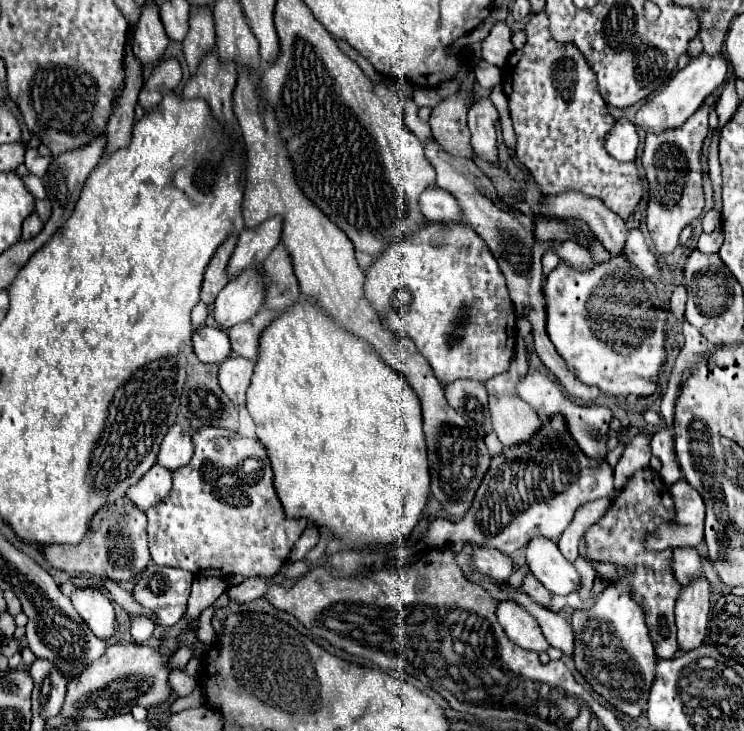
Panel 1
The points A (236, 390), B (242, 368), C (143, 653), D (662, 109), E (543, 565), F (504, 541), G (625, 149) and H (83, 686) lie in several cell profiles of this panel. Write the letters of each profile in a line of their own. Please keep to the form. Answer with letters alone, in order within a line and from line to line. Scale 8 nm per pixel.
A B
C H
D
E
F
G

